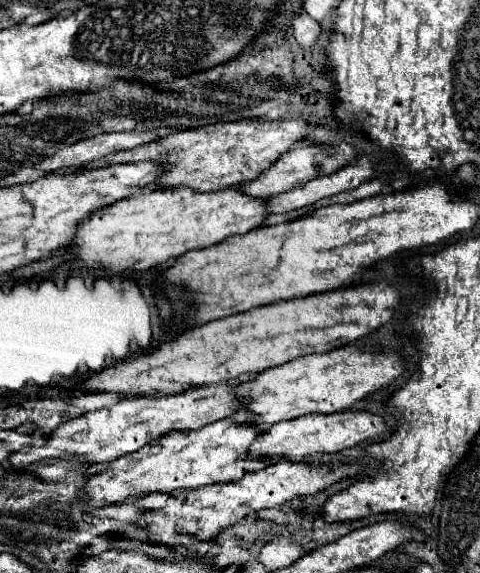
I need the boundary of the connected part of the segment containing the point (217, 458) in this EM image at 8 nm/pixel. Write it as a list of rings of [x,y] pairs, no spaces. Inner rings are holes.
[[[233,419],[211,423],[199,431],[171,431],[171,435],[163,435],[163,439],[155,439],[147,447],[135,451],[135,455],[115,459],[107,471],[97,473],[87,481],[83,493],[93,507],[103,507],[111,503],[123,503],[129,497],[151,491],[173,493],[181,489],[237,481],[249,471],[259,471],[275,463],[275,457],[249,459],[249,445],[259,435],[263,435],[259,425],[237,423]],[[121,483],[127,483],[127,487],[121,487]]]

